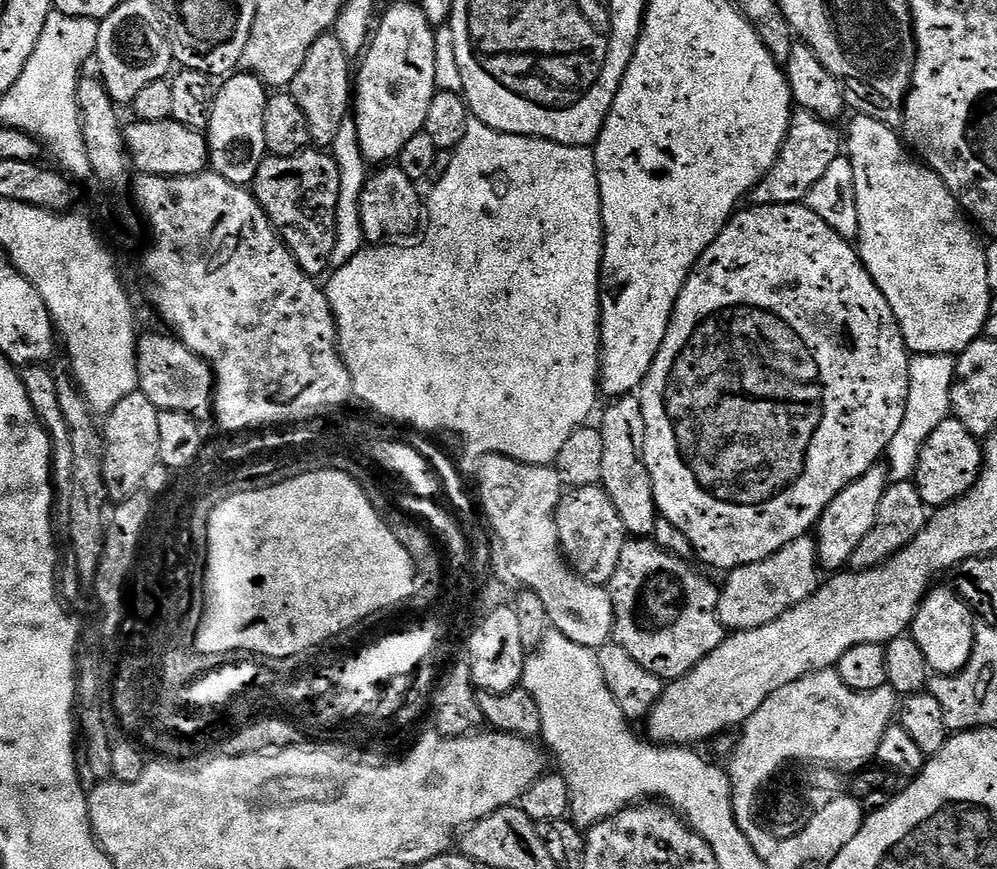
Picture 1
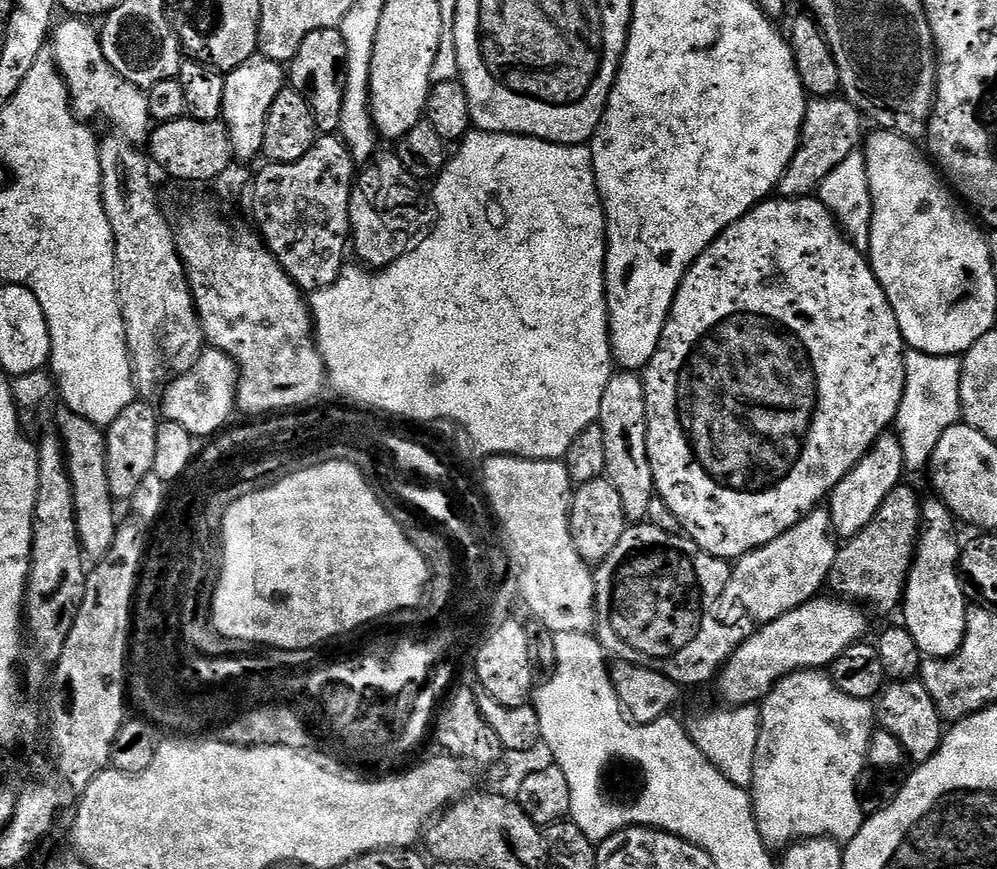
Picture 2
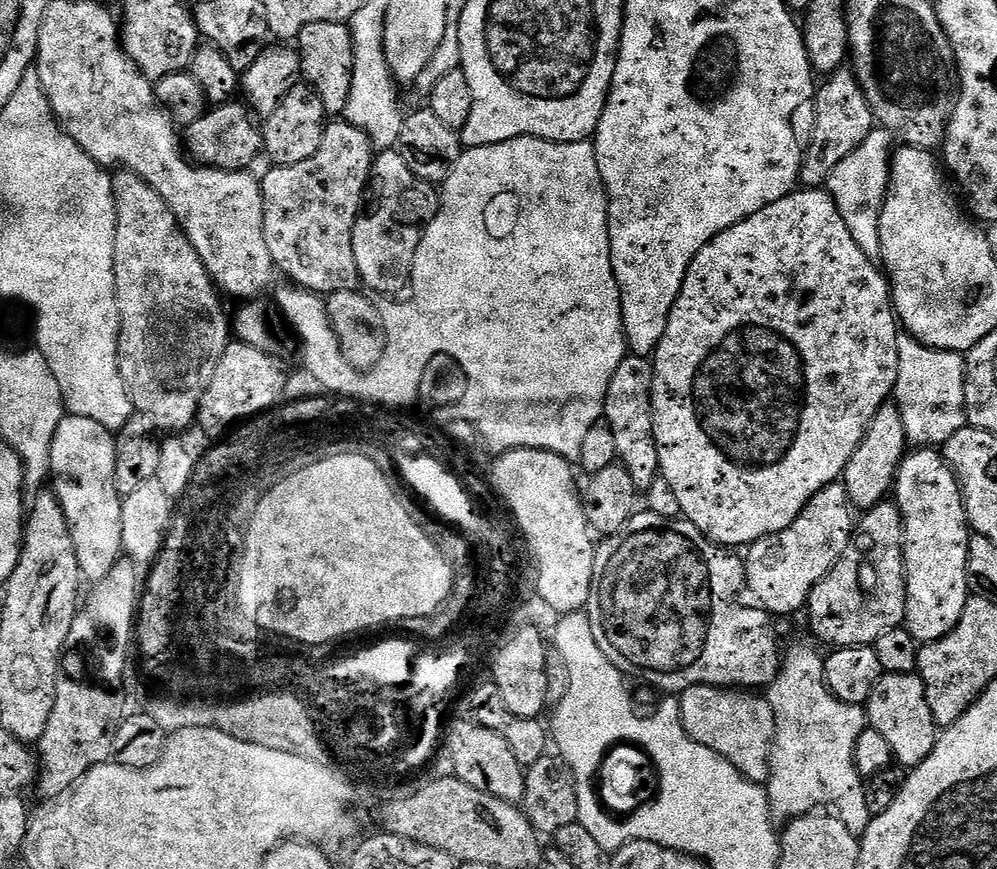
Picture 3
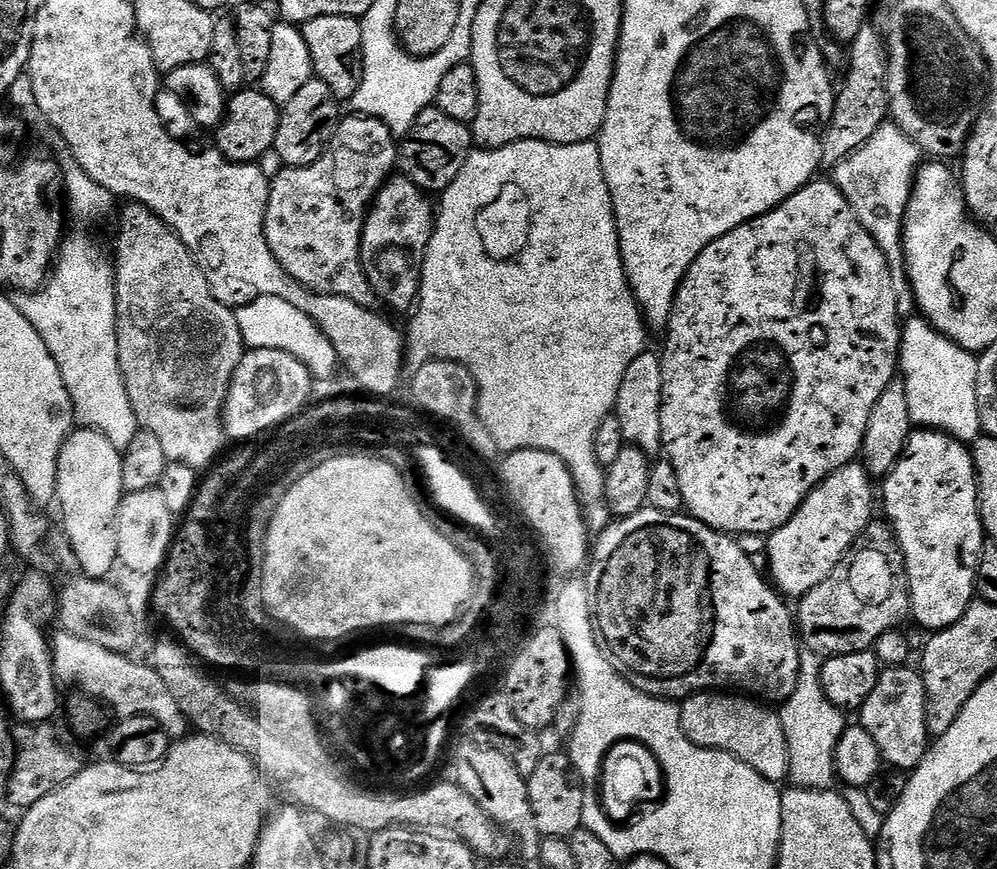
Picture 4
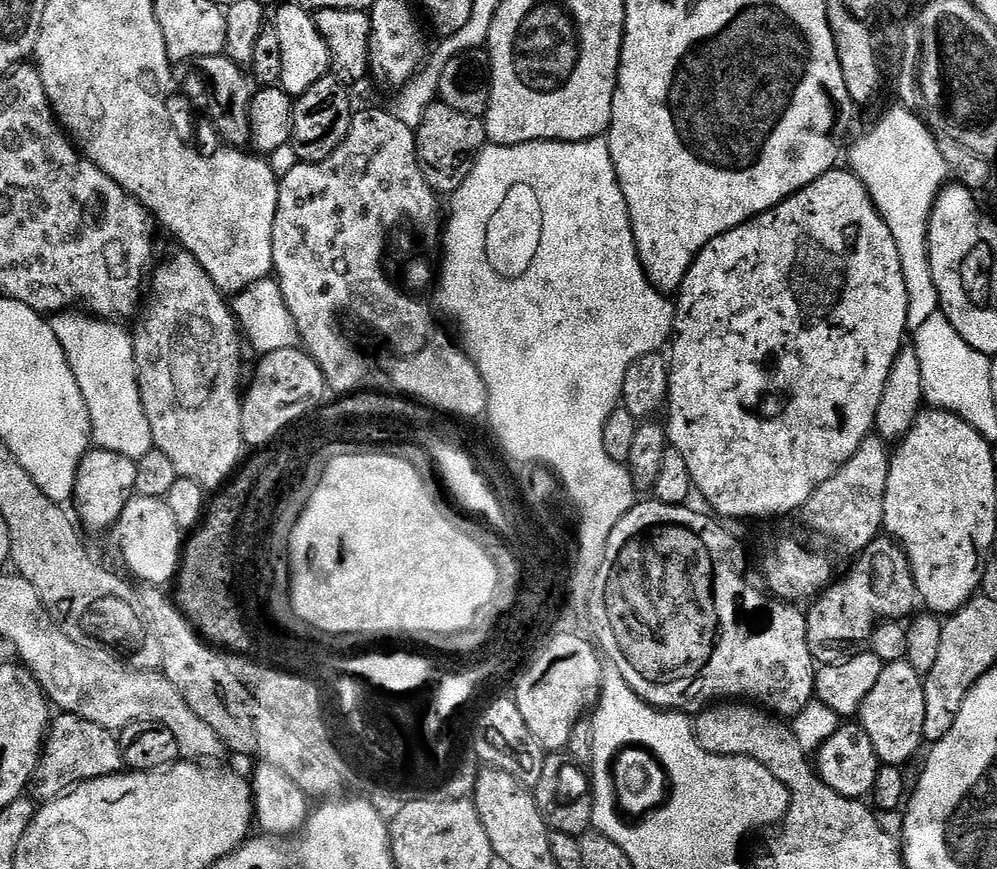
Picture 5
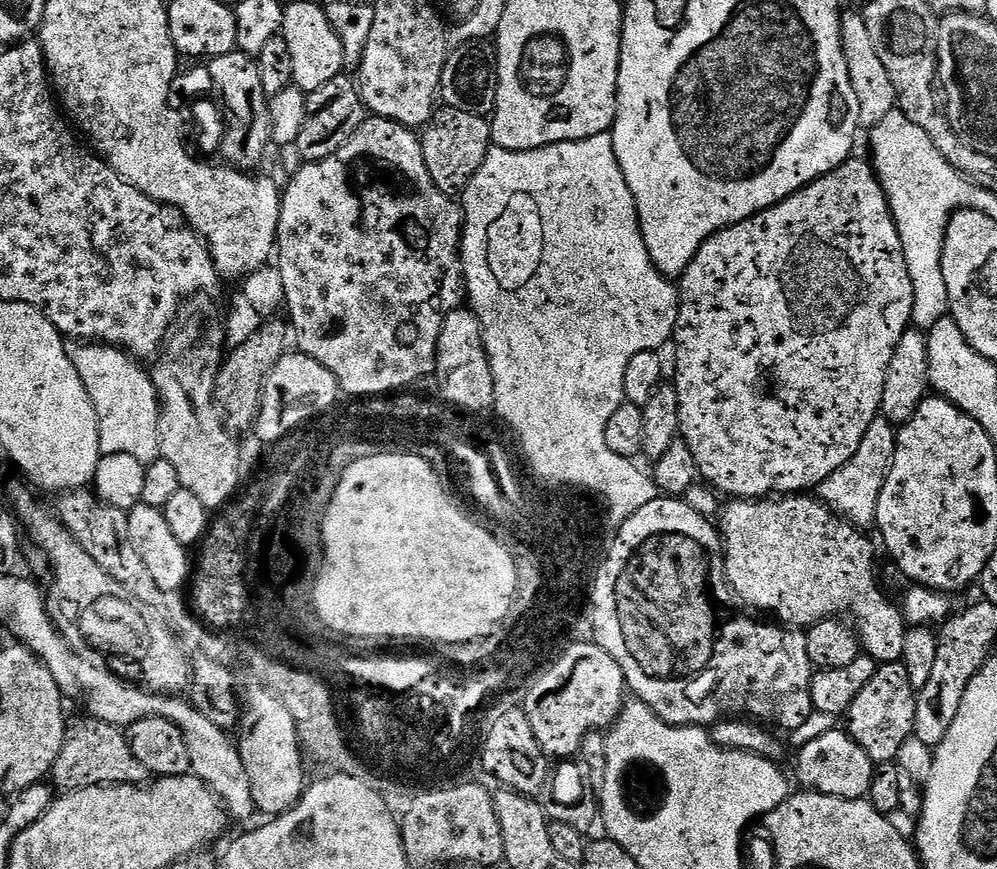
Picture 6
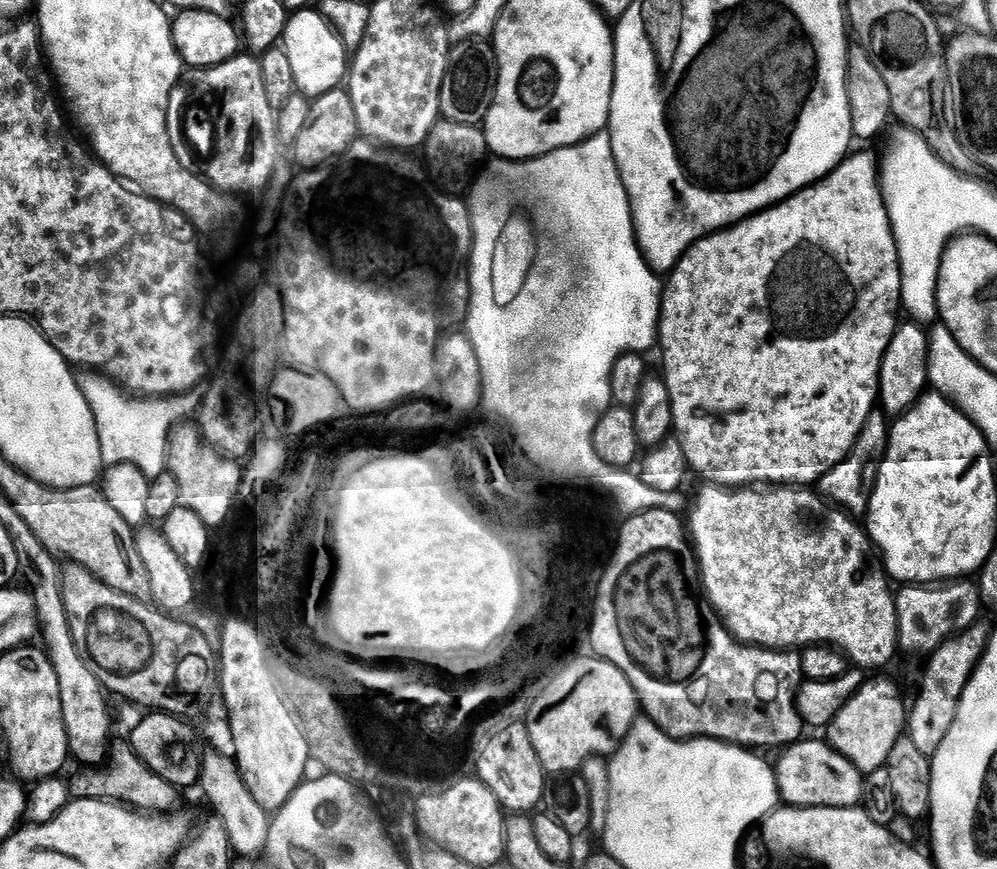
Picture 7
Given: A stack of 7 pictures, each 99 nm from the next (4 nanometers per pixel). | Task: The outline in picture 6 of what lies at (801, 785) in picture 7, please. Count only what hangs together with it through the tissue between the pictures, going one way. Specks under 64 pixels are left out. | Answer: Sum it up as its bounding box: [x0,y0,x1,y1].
[796,731,874,800]

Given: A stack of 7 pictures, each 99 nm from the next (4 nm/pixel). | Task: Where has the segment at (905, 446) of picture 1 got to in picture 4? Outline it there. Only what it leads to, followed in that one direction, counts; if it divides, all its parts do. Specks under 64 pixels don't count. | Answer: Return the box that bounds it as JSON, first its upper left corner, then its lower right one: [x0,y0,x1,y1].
[898,318,981,442]

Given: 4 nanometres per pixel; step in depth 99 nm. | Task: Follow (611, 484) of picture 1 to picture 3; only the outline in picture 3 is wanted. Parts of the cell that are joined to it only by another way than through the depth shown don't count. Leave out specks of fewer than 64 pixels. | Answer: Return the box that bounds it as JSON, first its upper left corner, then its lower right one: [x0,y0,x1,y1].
[603,354,660,490]

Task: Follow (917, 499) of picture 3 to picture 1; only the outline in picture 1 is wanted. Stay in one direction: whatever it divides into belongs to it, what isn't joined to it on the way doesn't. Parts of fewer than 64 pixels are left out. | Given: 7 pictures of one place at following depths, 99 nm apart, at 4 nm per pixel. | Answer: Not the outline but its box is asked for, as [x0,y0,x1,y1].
[910,587,977,676]

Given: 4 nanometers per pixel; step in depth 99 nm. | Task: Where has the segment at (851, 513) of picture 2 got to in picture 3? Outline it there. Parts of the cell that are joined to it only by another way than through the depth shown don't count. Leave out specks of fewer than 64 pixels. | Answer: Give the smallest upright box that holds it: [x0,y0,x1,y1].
[842,402,910,510]

